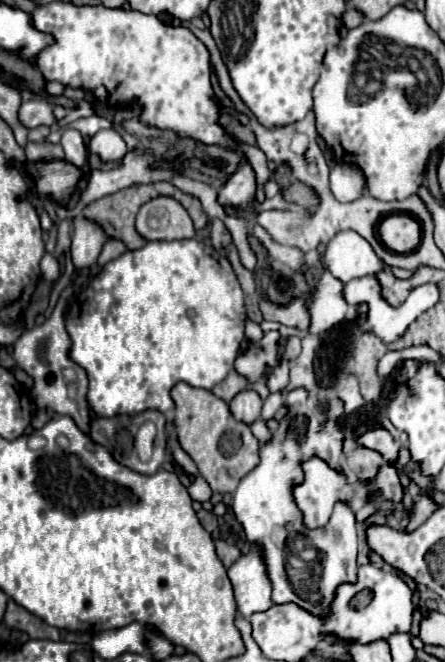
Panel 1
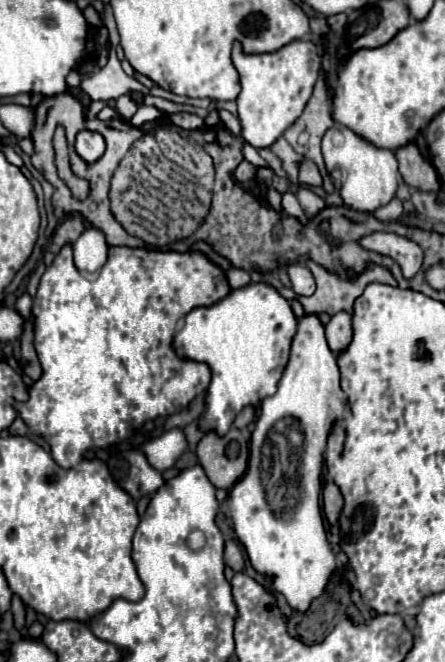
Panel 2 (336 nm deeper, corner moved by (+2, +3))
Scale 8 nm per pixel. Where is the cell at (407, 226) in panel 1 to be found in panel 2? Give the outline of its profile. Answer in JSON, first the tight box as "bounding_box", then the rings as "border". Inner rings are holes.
{"bounding_box":[359,233,423,279],"border":[[[369,233],[359,239],[359,245],[369,251],[387,253],[389,257],[393,257],[401,265],[403,275],[407,279],[411,279],[421,269],[423,251],[417,243],[413,243],[407,237],[395,233]]]}

